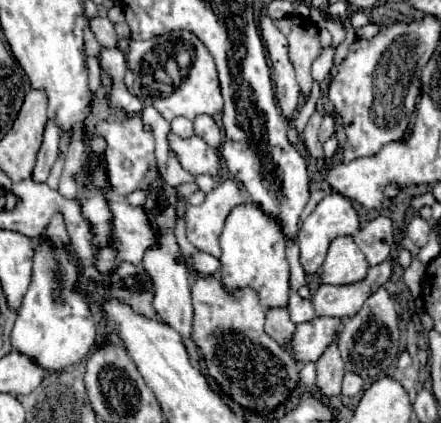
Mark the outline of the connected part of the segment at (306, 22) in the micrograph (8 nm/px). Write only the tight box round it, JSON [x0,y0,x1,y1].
[275,17,319,95]

